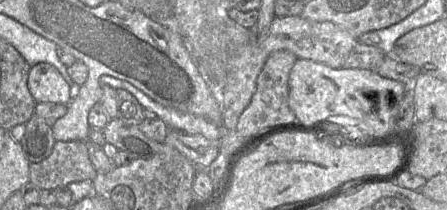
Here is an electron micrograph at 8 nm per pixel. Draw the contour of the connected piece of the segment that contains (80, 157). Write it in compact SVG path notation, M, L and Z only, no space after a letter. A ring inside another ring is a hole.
M56 141L49 157L29 166L29 181L41 190L57 190L73 182L91 180L98 174L90 161L86 141Z

